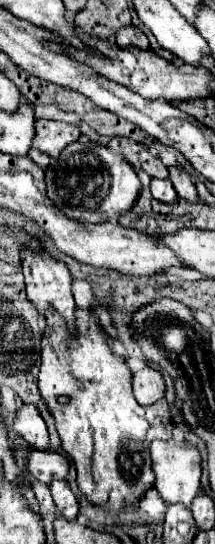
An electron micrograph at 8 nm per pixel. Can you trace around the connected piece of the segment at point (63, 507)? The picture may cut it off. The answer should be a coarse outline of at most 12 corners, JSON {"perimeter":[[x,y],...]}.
{"perimeter":[[66,479],[52,483],[54,503],[68,521],[78,515],[78,499]]}

